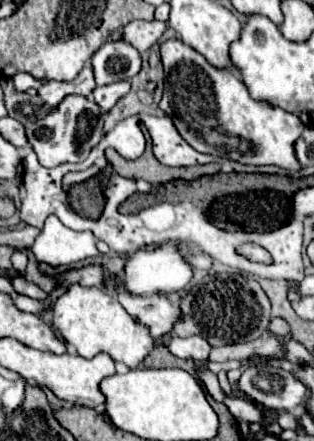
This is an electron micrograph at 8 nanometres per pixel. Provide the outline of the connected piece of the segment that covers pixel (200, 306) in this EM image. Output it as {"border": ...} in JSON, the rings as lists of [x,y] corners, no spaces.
{"border":[[[214,274],[204,276],[202,282],[190,284],[178,300],[180,318],[172,328],[174,336],[202,336],[210,346],[252,342],[260,338],[270,324],[270,300],[264,294],[262,286],[242,274]]]}

